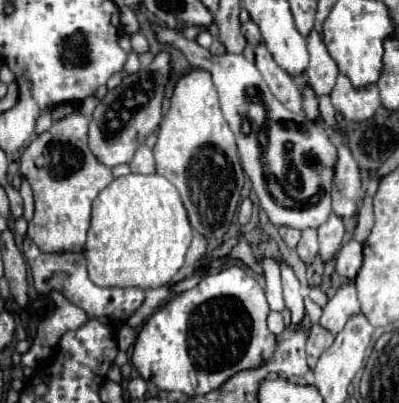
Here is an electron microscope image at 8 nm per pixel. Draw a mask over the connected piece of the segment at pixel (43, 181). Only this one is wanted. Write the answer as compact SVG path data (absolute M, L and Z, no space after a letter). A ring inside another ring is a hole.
M79 111L55 121L21 155L21 173L27 177L35 199L35 215L29 221L27 235L45 253L83 251L91 203L113 181L111 169L95 161L95 155L87 147L87 121Z

